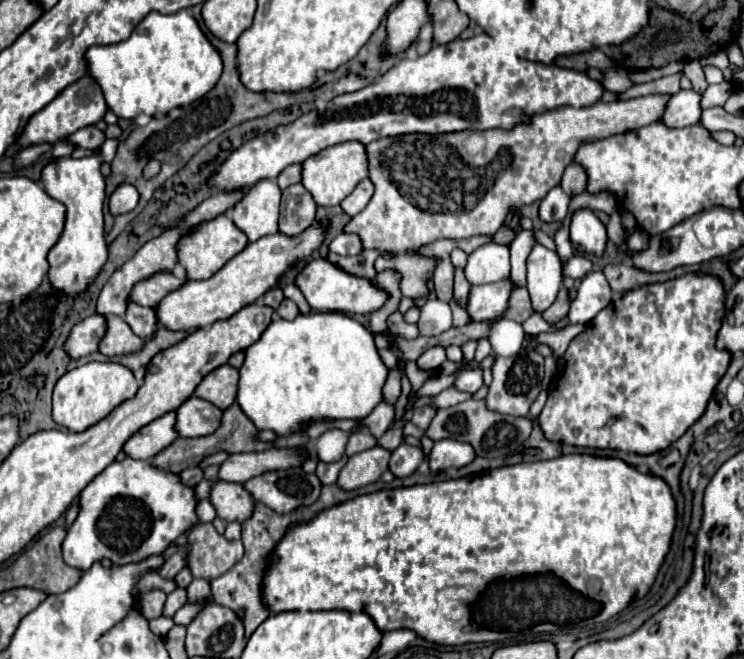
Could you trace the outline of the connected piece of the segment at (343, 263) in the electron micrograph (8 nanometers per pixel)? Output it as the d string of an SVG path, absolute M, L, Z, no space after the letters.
M364 250L362 254L358 256L350 256L350 258L344 258L344 256L338 256L338 254L328 254L328 260L336 266L340 266L342 270L346 270L348 274L354 274L354 276L362 276L362 278L376 278L376 270L374 270L374 262L380 255L390 258L387 253L382 253L378 250Z

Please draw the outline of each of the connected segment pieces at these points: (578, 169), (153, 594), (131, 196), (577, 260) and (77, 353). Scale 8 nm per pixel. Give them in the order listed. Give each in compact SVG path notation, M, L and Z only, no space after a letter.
M570 164L566 170L564 170L564 176L562 176L562 182L560 182L560 188L568 194L568 196L576 196L580 192L586 190L586 172L582 170L582 166L578 164Z
M150 590L150 592L146 592L146 594L140 598L138 608L140 608L140 612L142 612L144 618L152 620L152 618L162 616L164 602L166 602L166 594L164 594L162 590Z
M120 184L120 186L112 192L112 196L110 196L110 200L108 200L110 214L112 214L112 216L126 214L126 212L130 212L130 210L136 208L138 200L140 200L140 194L136 192L136 188L132 188L132 184Z
M570 256L566 262L562 262L564 276L570 278L582 278L592 270L592 262L586 256Z
M94 314L82 320L80 324L76 324L68 342L64 344L70 358L78 360L80 356L96 352L100 340L104 338L104 328L108 328L108 322L106 322L106 316L100 316L100 314Z

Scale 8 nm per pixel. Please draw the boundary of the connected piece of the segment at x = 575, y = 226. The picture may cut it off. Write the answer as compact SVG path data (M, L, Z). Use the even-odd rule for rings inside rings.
M588 208L574 212L570 222L570 240L574 250L582 254L602 256L606 252L606 226Z

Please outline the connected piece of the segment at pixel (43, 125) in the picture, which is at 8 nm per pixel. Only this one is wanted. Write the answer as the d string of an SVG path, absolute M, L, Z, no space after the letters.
M86 74L80 80L76 80L74 84L70 84L68 88L64 88L64 92L60 92L60 96L56 96L46 108L36 112L30 118L30 122L26 124L26 128L24 128L22 136L18 138L18 142L24 148L32 146L32 144L40 144L40 142L56 142L56 140L66 138L68 134L72 134L72 132L76 132L84 126L96 124L98 120L104 118L106 110L108 110L108 106L106 106L102 88L96 84L96 80L90 74Z

